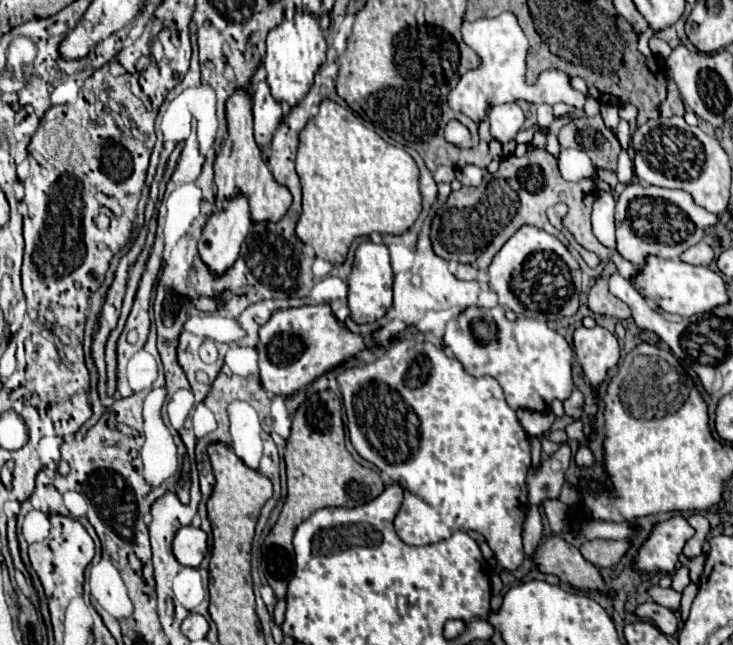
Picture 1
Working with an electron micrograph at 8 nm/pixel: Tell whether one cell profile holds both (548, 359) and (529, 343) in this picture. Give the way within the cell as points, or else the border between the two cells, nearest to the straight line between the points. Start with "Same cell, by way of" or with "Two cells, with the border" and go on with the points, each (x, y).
Same cell, by way of (535, 353)

